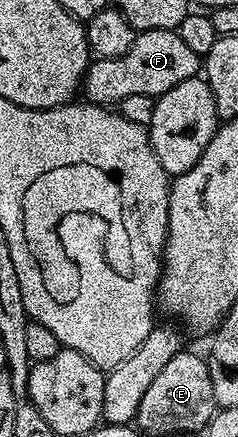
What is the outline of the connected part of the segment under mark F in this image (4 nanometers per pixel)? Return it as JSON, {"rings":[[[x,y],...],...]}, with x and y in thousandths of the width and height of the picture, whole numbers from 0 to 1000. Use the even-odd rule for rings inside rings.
{"rings":[[[630,66],[584,73],[563,103],[546,103],[542,117],[513,121],[513,130],[391,133],[353,172],[345,217],[366,233],[424,240],[496,240],[529,222],[563,222],[563,213],[668,222],[731,204],[731,195],[765,195],[765,185],[828,178],[845,162],[845,128],[769,98],[748,73]]]}

